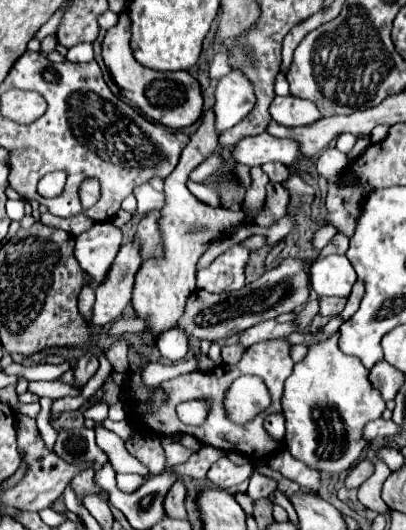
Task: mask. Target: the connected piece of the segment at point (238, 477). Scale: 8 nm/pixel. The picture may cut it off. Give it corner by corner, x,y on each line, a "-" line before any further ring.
220,457
208,471
208,479
218,489
230,489
240,485
242,481
248,481
252,475
252,463
232,463
228,457

